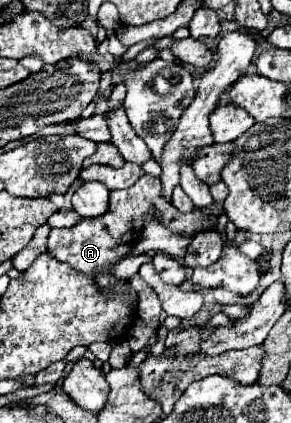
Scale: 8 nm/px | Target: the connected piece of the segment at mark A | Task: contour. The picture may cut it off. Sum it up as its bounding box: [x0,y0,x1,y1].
[47,174,219,302]

